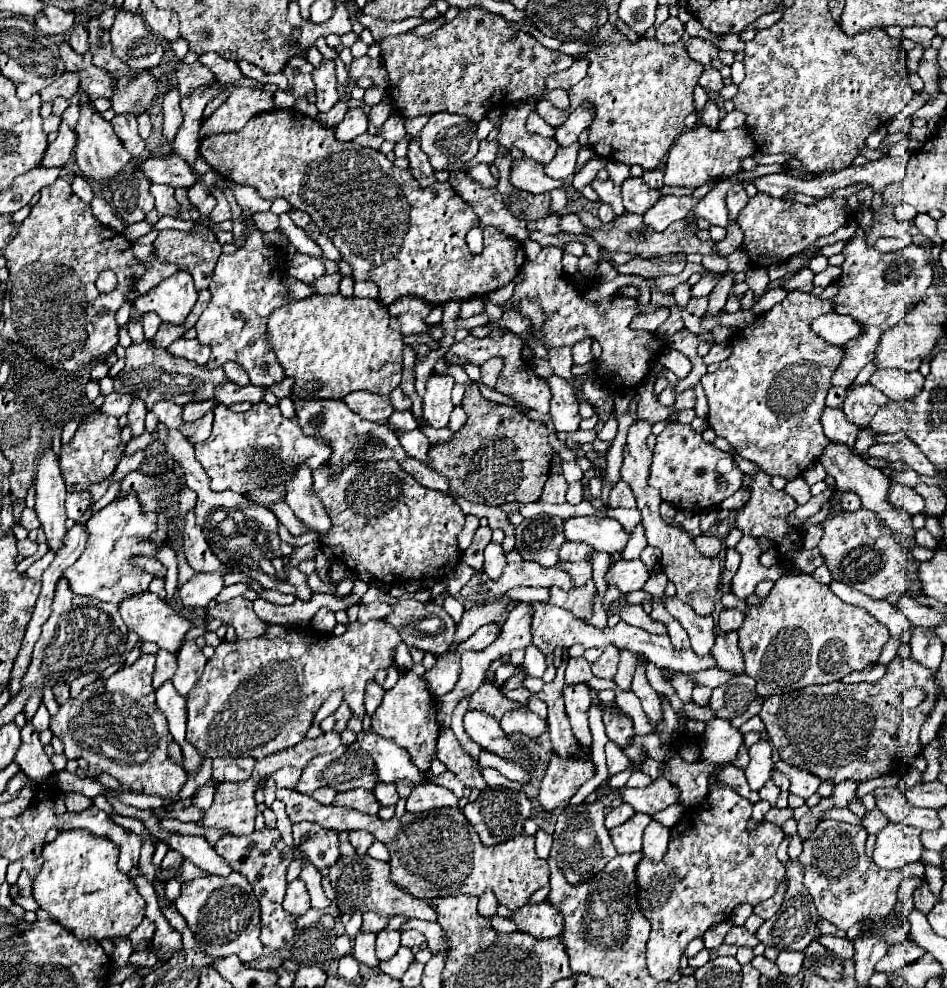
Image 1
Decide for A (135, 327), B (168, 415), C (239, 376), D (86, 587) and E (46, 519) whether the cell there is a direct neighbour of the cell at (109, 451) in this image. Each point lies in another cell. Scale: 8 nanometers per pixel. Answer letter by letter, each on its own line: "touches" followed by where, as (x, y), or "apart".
A: apart
B: apart
C: apart
D: apart
E: touches (62, 475)

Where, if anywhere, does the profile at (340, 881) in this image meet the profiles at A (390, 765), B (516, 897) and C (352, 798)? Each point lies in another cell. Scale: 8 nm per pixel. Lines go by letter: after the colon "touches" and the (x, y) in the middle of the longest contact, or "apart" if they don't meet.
A: apart
B: touches (403, 887)
C: apart

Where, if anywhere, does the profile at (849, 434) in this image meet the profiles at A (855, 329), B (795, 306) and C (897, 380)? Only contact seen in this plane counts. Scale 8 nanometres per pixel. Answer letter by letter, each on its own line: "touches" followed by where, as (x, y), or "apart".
A: apart
B: touches (822, 426)
C: apart

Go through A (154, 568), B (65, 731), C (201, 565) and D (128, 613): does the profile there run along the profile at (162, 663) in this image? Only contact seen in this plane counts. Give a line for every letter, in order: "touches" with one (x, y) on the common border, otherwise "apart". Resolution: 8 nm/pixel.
A: apart
B: touches (152, 674)
C: apart
D: touches (168, 651)

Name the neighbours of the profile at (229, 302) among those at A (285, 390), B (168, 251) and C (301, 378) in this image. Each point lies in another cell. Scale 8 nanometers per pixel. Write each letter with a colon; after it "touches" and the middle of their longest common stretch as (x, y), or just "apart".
A: touches (276, 382)
B: touches (213, 270)
C: touches (268, 340)

